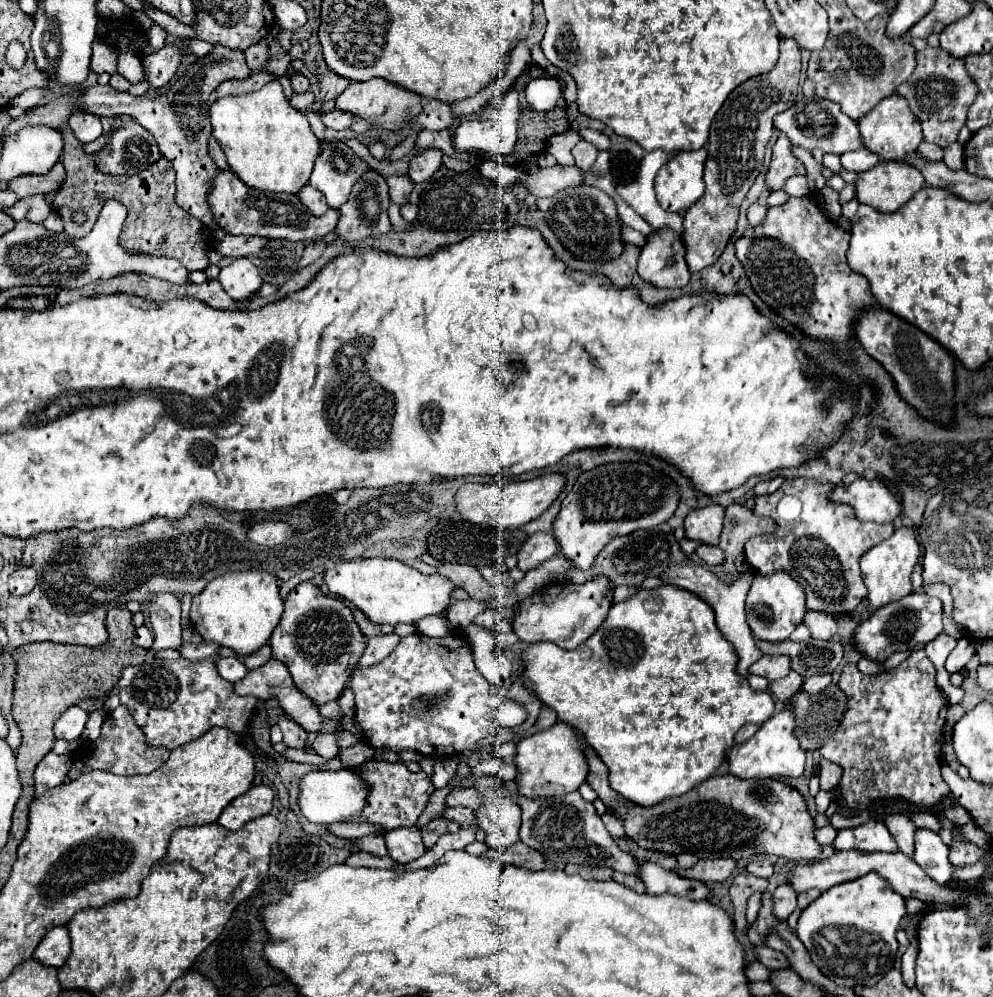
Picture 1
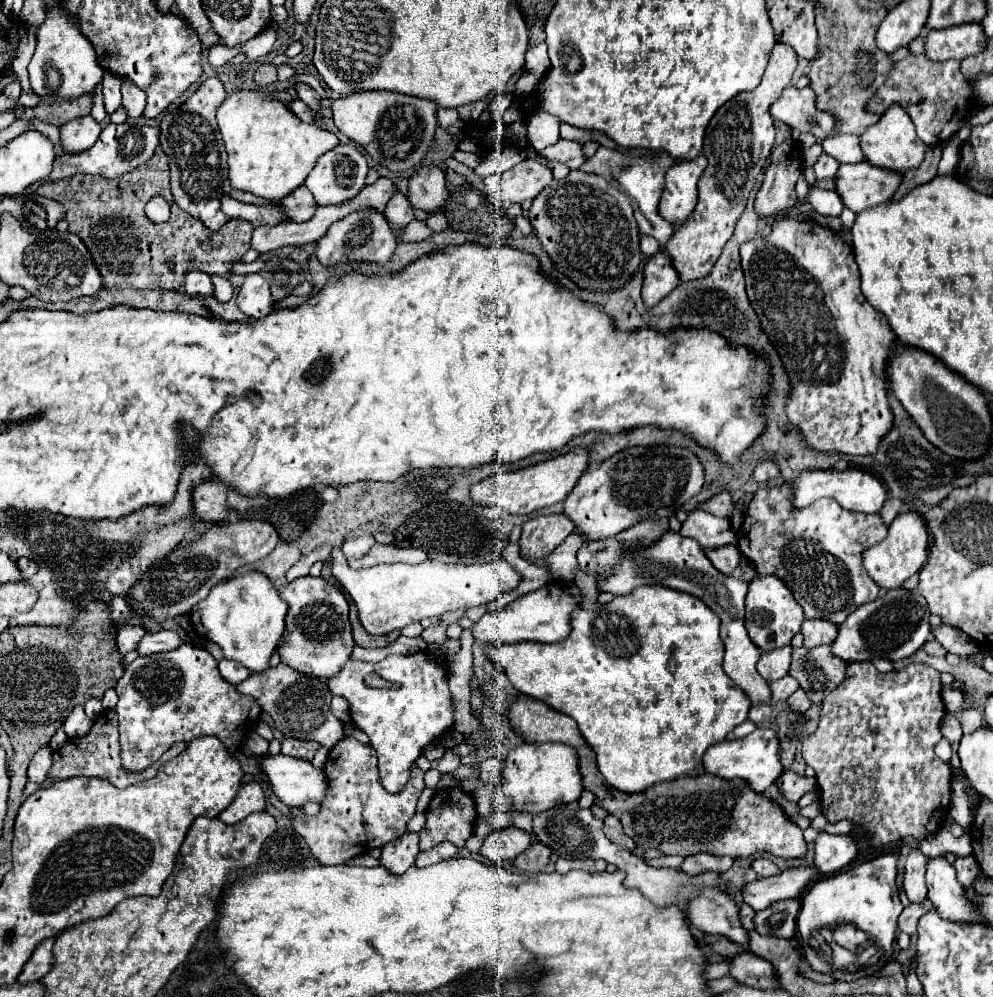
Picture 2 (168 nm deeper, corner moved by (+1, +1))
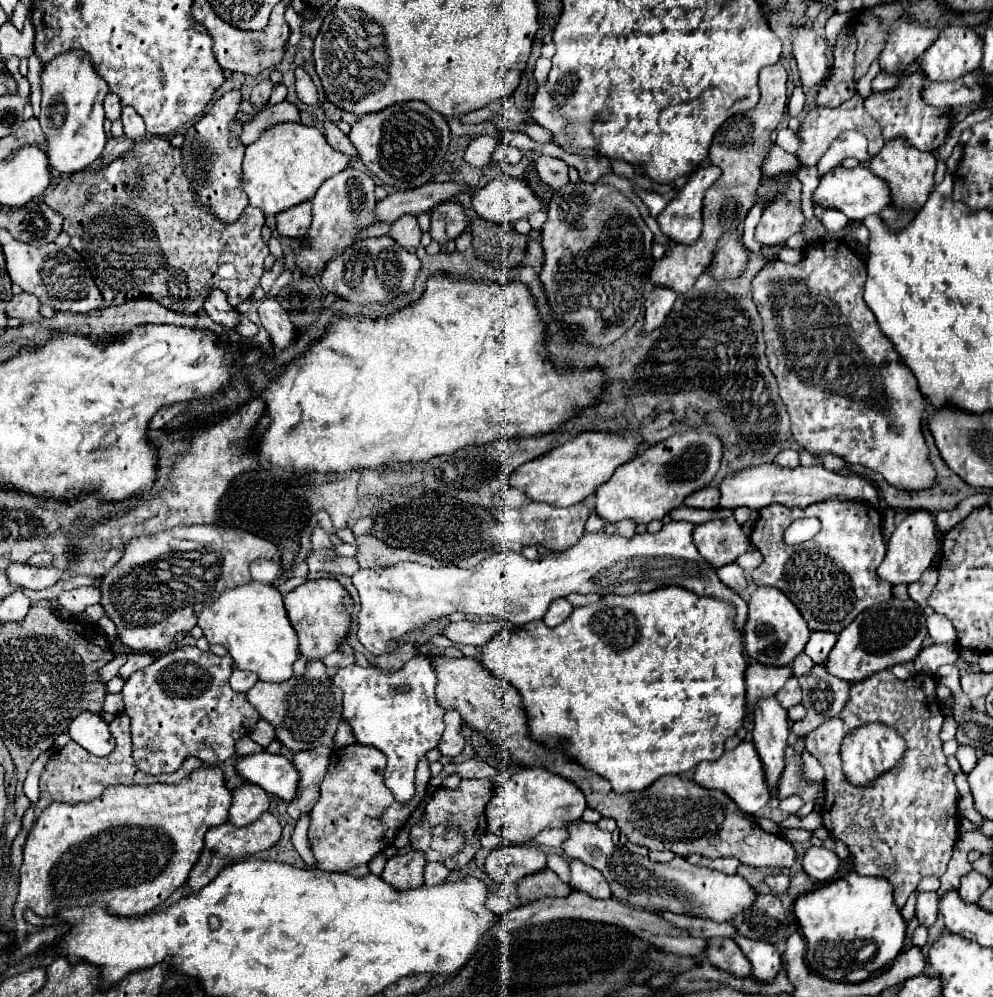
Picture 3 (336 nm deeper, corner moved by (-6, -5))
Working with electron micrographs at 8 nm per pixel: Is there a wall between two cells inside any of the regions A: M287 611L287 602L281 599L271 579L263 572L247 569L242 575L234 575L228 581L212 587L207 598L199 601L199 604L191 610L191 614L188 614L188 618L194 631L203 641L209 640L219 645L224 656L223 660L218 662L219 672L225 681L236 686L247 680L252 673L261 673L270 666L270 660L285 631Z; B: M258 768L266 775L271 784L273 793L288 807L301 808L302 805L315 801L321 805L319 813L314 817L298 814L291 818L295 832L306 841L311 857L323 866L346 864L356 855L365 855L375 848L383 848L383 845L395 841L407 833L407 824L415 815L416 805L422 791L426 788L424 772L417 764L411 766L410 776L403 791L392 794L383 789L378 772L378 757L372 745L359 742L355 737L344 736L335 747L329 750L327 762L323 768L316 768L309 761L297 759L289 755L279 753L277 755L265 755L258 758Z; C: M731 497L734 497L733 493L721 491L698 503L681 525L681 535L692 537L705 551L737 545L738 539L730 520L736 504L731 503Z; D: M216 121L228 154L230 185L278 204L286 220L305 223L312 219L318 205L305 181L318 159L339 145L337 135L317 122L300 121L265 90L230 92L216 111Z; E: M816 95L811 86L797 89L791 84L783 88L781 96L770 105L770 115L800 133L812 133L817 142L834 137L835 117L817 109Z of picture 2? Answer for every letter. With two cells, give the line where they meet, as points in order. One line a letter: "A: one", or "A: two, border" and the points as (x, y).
A: two, border (224, 658), (236, 660), (252, 672)
B: two, border (323, 768), (324, 780), (327, 784), (320, 804)
C: two, border (696, 508), (713, 514), (729, 518)
D: two, border (304, 184), (295, 188), (278, 203)
E: one

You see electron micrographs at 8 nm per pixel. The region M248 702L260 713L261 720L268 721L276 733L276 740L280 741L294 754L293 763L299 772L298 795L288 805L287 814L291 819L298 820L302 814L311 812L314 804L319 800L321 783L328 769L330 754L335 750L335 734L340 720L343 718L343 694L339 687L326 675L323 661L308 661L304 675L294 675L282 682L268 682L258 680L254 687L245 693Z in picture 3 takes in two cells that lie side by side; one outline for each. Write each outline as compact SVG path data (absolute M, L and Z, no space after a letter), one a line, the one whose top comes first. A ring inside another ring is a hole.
M308 661L304 675L294 675L282 682L258 680L245 693L248 702L268 721L276 733L276 740L292 752L328 747L335 750L335 734L343 718L343 694L326 675L323 661Z
M328 747L293 752L293 763L299 772L300 785L298 795L287 808L291 819L298 820L302 814L311 812L319 800L321 783L328 769L331 752Z

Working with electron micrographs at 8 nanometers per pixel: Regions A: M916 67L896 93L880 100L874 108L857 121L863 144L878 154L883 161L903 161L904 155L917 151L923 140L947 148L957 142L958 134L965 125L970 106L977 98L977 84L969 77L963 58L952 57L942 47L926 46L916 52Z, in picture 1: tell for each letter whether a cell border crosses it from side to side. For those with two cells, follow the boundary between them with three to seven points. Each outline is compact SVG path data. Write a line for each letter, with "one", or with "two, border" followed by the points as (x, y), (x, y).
A: two, border (896, 93), (907, 102), (909, 109), (919, 120), (923, 139)

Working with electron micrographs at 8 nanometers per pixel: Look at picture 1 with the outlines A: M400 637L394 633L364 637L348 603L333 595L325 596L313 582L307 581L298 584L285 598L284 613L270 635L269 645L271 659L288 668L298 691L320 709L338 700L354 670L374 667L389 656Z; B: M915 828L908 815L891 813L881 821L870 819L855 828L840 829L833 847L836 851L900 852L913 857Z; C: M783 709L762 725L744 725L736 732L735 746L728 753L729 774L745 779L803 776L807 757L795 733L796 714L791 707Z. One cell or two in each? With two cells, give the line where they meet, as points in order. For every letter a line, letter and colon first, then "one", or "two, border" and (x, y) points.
A: two, border (367, 638), (365, 640), (365, 648), (354, 669)
B: two, border (882, 820), (895, 840), (899, 851)
C: two, border (759, 725), (746, 741), (744, 740), (739, 745), (735, 745)

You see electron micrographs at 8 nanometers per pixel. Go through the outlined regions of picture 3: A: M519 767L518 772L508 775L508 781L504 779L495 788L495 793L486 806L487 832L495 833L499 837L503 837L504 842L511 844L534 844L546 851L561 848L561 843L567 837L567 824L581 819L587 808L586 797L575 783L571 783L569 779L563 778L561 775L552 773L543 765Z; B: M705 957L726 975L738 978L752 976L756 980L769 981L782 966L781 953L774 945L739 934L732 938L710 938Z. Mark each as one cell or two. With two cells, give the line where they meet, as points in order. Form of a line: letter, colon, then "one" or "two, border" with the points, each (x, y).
A: two, border (565, 828), (545, 827), (529, 843)
B: two, border (731, 938), (749, 962), (751, 975)

